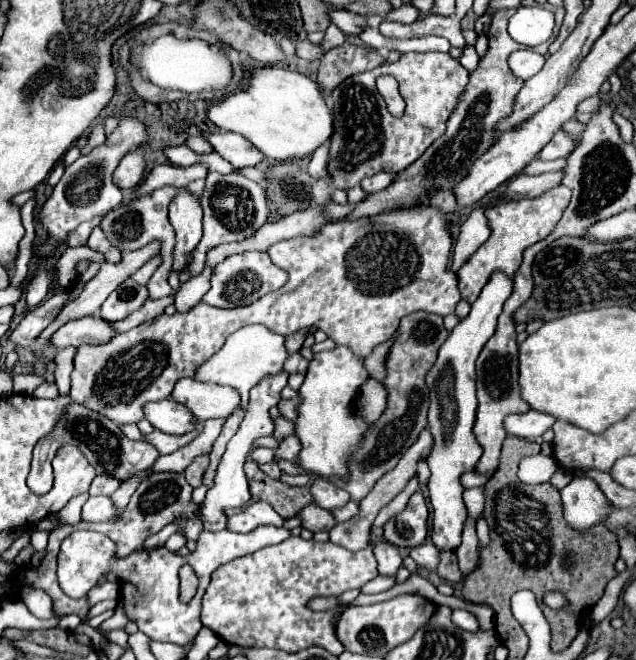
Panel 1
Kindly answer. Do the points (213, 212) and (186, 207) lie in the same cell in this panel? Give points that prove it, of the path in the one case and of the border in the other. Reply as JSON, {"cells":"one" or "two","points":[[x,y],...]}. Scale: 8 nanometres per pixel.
{"cells":"two","points":[[187,274],[187,269],[193,260],[193,251],[198,247],[203,236],[203,210],[200,201]]}

